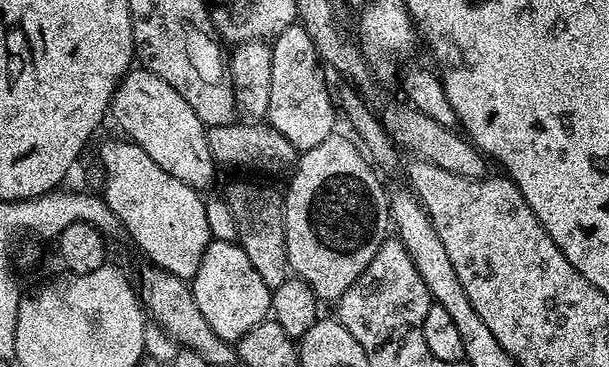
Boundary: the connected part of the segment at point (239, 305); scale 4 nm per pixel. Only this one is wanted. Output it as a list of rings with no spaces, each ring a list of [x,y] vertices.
[[[212,240],[201,258],[201,266],[190,281],[191,293],[197,302],[197,310],[209,322],[213,334],[228,342],[237,342],[246,332],[268,319],[271,311],[272,289],[261,282],[261,274],[253,270],[249,254],[234,240]]]

